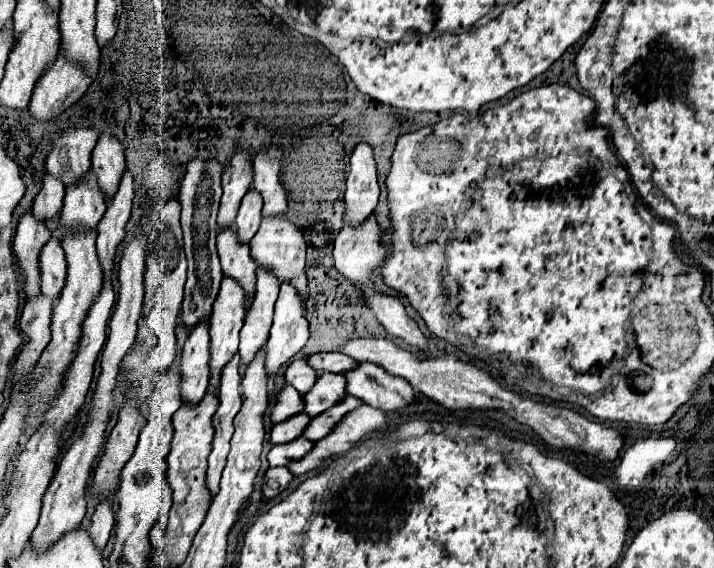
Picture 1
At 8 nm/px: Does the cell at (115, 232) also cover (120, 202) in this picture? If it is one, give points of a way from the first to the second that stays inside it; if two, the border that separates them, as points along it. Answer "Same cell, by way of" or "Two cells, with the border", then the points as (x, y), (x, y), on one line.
Same cell, by way of (113, 232), (113, 218)

